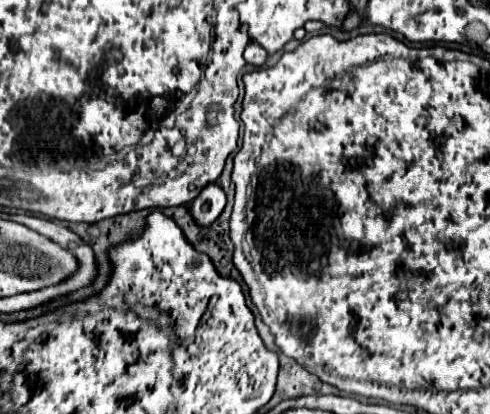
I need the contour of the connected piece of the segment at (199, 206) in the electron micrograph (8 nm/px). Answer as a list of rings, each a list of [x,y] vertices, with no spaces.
[[[210,183],[192,201],[190,213],[192,213],[194,221],[200,227],[208,227],[208,225],[212,225],[218,219],[218,215],[222,213],[224,205],[226,205],[226,195],[224,195],[222,187],[218,187],[218,183]]]

